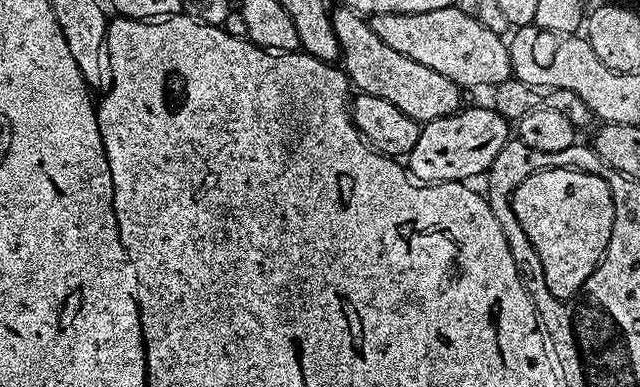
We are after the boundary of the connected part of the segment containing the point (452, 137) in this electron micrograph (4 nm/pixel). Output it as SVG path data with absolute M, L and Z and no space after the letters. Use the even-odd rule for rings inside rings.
M460 107L452 116L426 121L419 129L417 146L405 158L406 167L412 177L419 182L471 182L474 176L482 177L490 168L493 158L501 154L501 146L505 146L512 139L513 128L500 112L494 107L467 108Z

